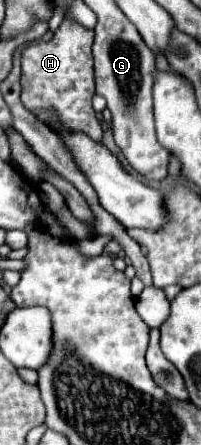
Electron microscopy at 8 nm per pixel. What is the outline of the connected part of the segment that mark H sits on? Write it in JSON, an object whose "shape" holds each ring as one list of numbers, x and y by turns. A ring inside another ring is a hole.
{"shape":[[64,19,54,31,54,37,46,43,28,45,22,51,22,105,36,117,40,111,56,113,56,119,64,129,76,129,102,143,102,125,92,109,94,97,94,65,92,65,92,41,94,31,82,27,72,19]]}

